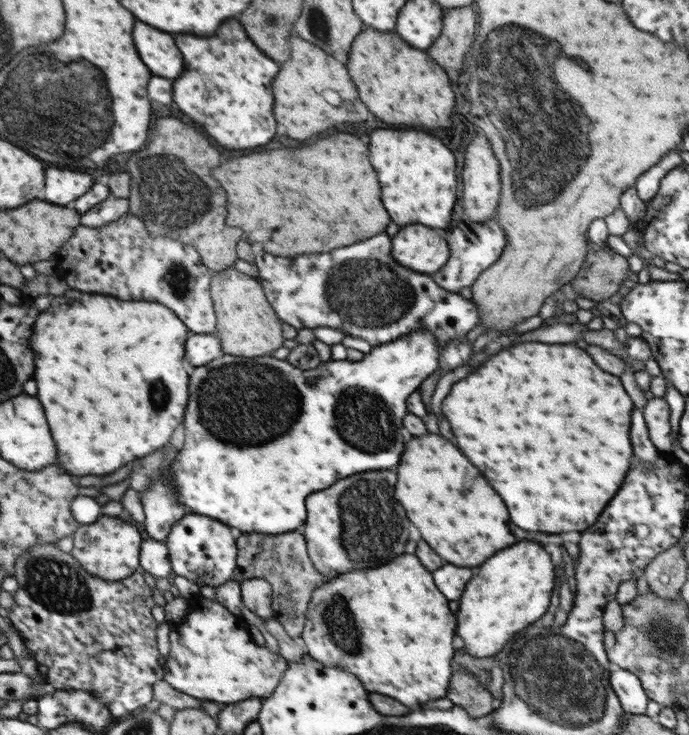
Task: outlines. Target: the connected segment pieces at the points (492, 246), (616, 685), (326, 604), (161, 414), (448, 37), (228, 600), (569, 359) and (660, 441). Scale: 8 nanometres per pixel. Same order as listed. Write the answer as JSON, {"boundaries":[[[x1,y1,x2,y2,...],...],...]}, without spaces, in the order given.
{"boundaries":[[[495,218,483,225,483,228,481,225,475,228,475,223,467,222,467,224,469,224,469,226,465,226,467,232,459,230,459,226,455,226,451,232,445,234,447,242,451,242,449,260,437,273,429,274,440,288,451,293,457,293,460,288,473,285,473,282,502,256,502,250,506,246,506,233]],[[615,668,611,672,610,681,623,711,631,715,645,715,645,706,649,700,637,675]],[[403,554,403,558,395,558,395,562,373,570,351,570,351,574,339,574,339,578,330,578,318,587,315,598,310,598,311,610,306,610,307,626,303,627,301,635,307,656,323,666,359,676,359,682,371,690,369,693,391,696,403,706,445,698,451,676,449,666,453,656,451,640,455,618,447,608,445,596,433,586,431,572,427,572,413,554]],[[69,290,65,296,53,298,51,308,45,310,39,316,39,326,35,326,35,338,31,338,31,344,35,346,35,354,39,354,39,370,35,372,35,378,39,382,39,400,43,402,47,410,47,418,51,422,51,430,55,434,55,442,59,442,59,458,61,464,77,476,83,474,113,474,127,462,143,458,155,450,160,450,165,446,175,428,183,422,185,410,189,404,189,374,185,370,185,342,191,335,190,327,174,310,160,302,143,301,131,302,131,300,119,300,113,296,103,296,103,294,85,294,81,290]],[[471,6,447,9,447,22,443,22,443,38,427,50,443,68,459,70,475,36,475,12]],[[231,579,221,586,216,586,216,599,223,603,233,614,247,618,247,624,253,625,264,639,264,646,271,646,275,653,280,652,280,646,276,640,265,630,264,619,256,615,242,599,242,586,240,581]],[[523,342,517,346,511,346,507,350,501,350,495,354,495,358,489,358,483,366,479,366,473,374,459,380,451,386,449,394,441,402,441,412,451,424,451,432,455,436,455,444,467,458,471,458,471,464,503,494,503,502,507,502,507,510,511,510,511,522,523,530,535,530,535,532,547,532,547,534,561,534,561,532,581,532,587,526,591,526,597,520,597,514,605,508,605,504,613,498,619,484,623,482,627,470,629,470,629,458,631,458,631,444,629,444,629,414,631,414,631,400,625,394,619,380,603,370,599,370,591,358,579,350,573,344,541,344,541,342]],[[663,397,650,398,641,411,653,446,660,452,671,453,673,436,669,426,669,407]]]}

